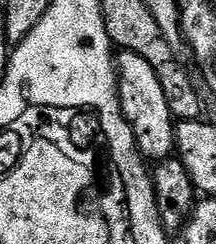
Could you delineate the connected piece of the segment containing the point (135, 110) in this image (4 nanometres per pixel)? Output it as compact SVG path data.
M120 51L116 59L116 74L122 113L130 129L134 129L140 154L148 161L169 158L176 150L177 120L173 119L170 113L170 105L166 105L166 97L158 81L158 73L154 73L154 69L150 69L149 63L144 58L138 57L138 53Z

